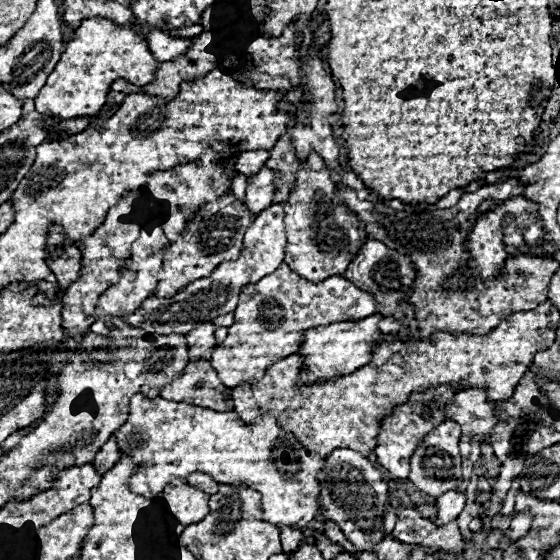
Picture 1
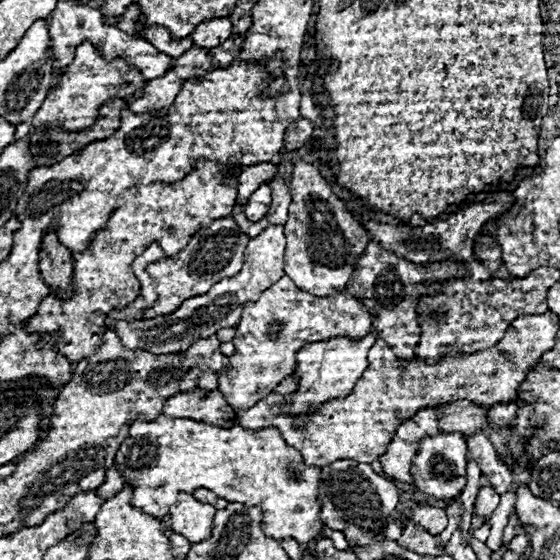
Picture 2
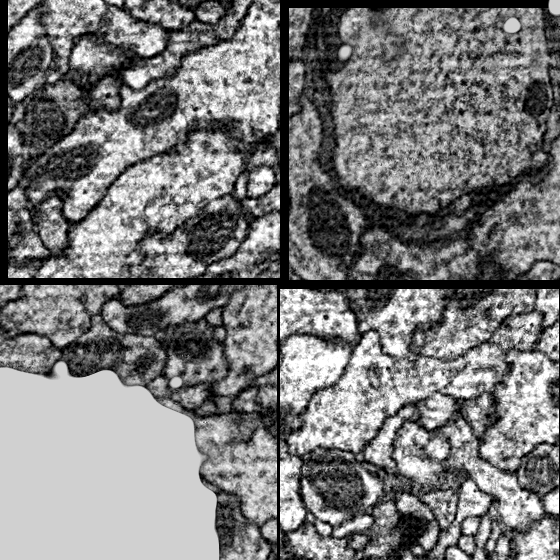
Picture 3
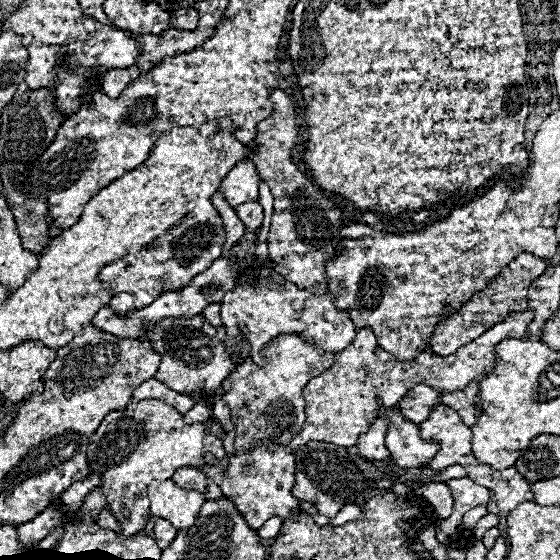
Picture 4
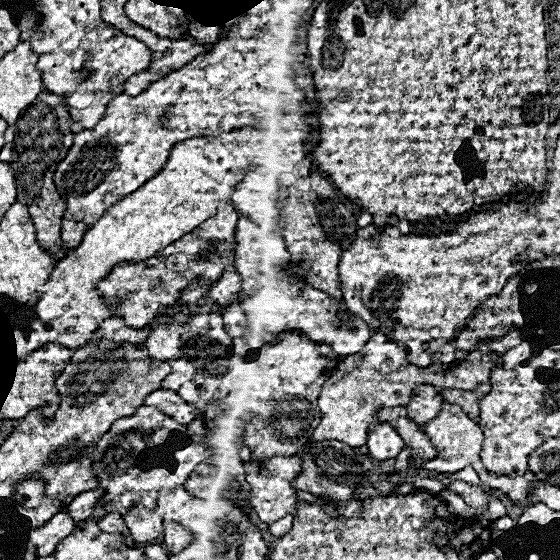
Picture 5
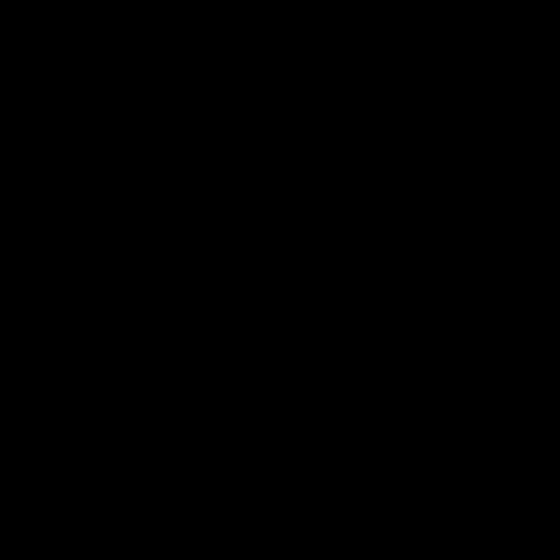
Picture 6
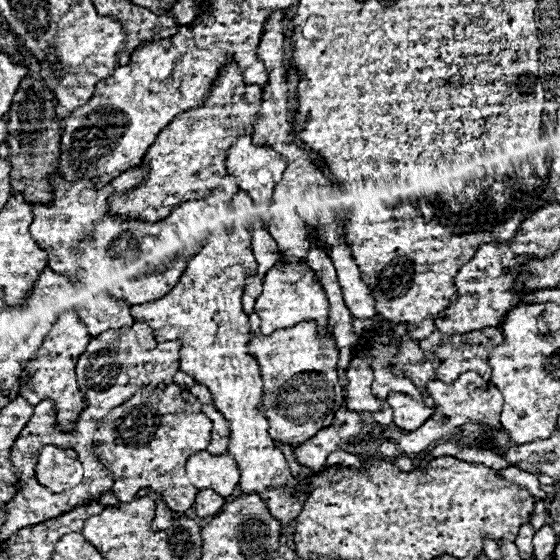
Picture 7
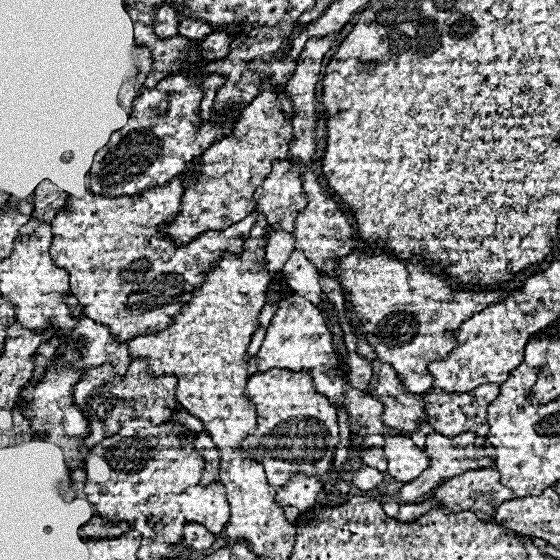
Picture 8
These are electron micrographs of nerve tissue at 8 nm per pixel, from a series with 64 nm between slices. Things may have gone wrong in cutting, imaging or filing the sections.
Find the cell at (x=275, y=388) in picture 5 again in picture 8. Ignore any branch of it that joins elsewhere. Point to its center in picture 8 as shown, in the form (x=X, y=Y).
(x=297, y=433)

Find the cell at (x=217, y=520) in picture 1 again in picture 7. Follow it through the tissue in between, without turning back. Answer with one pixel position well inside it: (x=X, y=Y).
(x=236, y=542)

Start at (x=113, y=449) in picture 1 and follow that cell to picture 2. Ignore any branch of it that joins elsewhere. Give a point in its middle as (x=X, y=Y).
(x=114, y=483)

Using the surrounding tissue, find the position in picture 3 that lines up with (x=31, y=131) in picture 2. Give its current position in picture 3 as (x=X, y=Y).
(x=34, y=104)

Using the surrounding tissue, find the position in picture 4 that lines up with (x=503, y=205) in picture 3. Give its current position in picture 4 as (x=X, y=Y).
(x=484, y=197)

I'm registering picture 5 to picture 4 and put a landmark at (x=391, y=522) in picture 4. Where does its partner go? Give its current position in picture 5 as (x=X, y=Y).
(x=402, y=522)

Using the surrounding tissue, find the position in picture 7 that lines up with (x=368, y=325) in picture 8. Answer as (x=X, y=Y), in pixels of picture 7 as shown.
(x=362, y=280)

